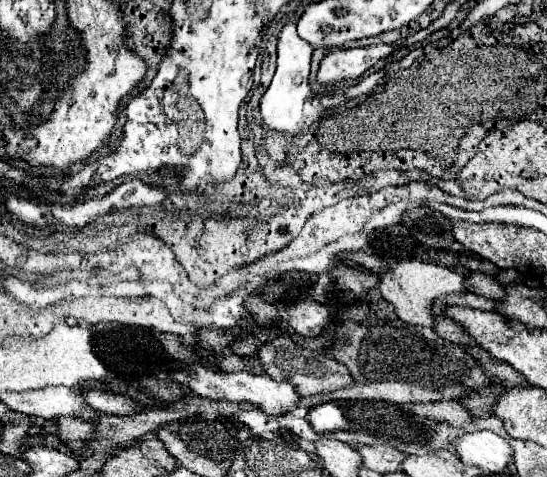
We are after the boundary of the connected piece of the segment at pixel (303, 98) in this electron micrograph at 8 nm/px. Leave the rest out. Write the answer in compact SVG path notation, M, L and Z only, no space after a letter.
M286 24L278 38L278 68L270 82L270 88L260 100L260 114L262 114L262 128L278 134L292 134L300 136L308 132L308 128L320 122L326 116L326 108L335 108L343 100L354 99L369 95L382 82L380 72L373 73L363 78L356 86L349 87L341 92L326 92L324 96L314 96L308 86L310 74L310 56L312 46L296 34L296 24Z

